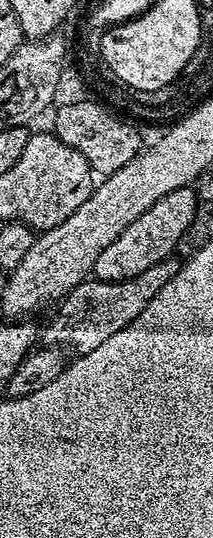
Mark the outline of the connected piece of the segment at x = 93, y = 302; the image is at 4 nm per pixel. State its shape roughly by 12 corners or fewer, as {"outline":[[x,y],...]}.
{"outline":[[182,269],[83,280],[57,301],[41,343],[78,356],[124,330]]}

